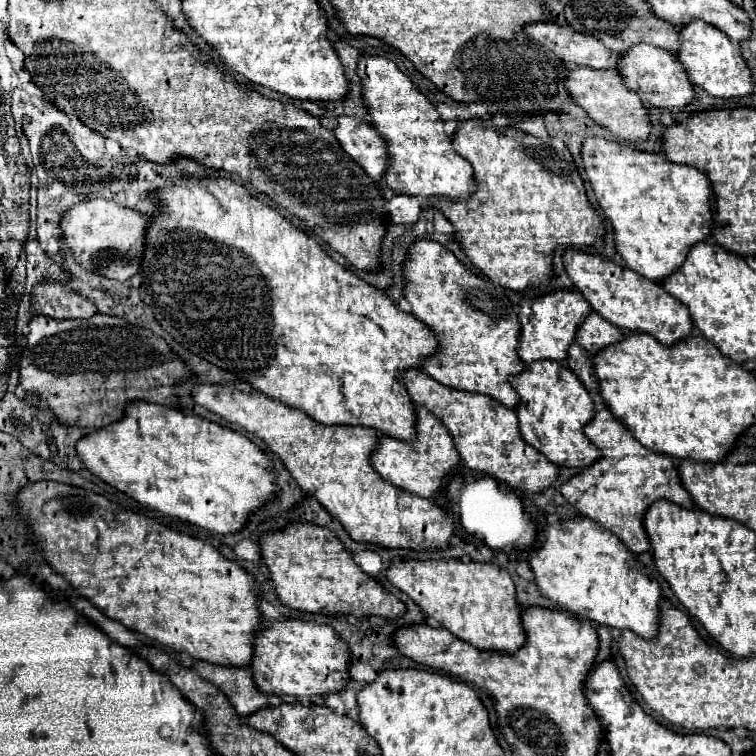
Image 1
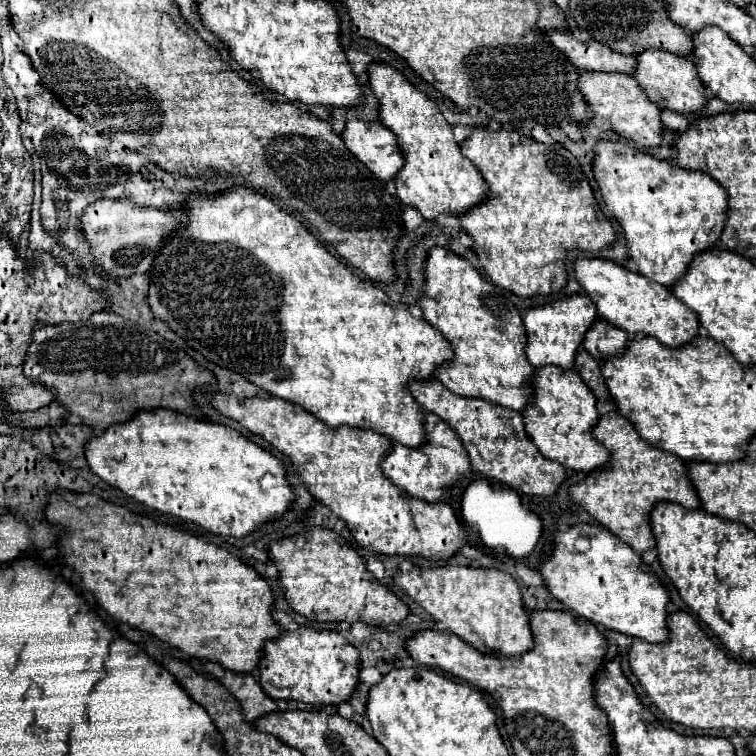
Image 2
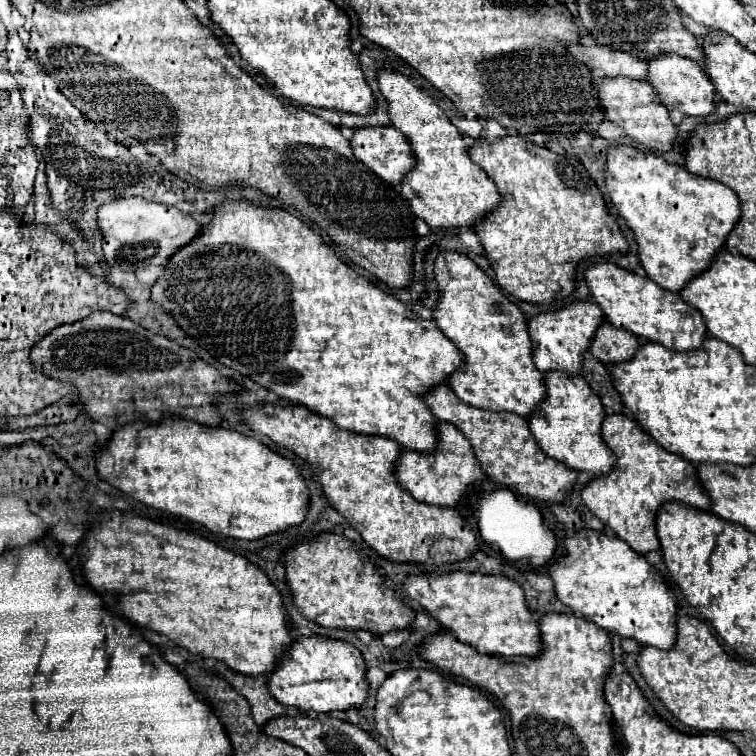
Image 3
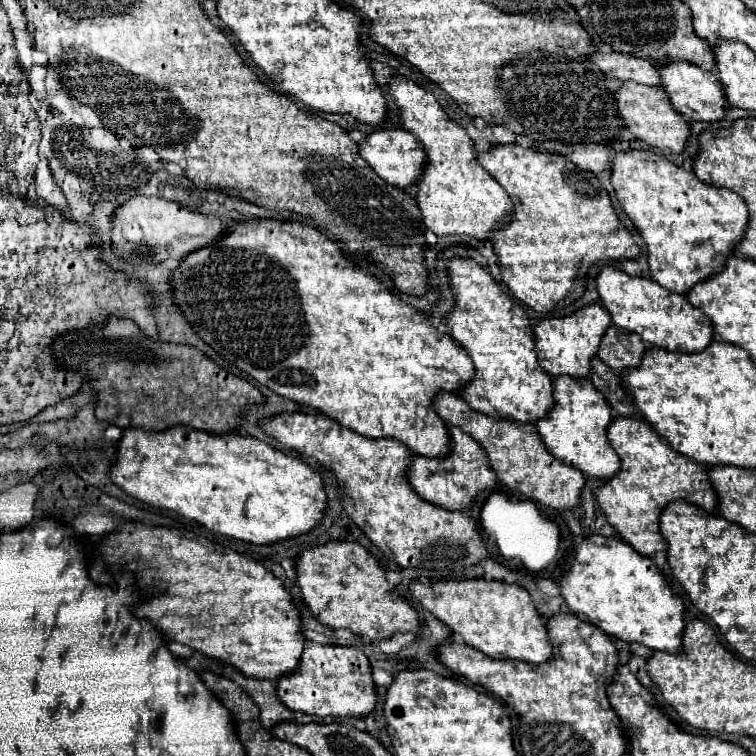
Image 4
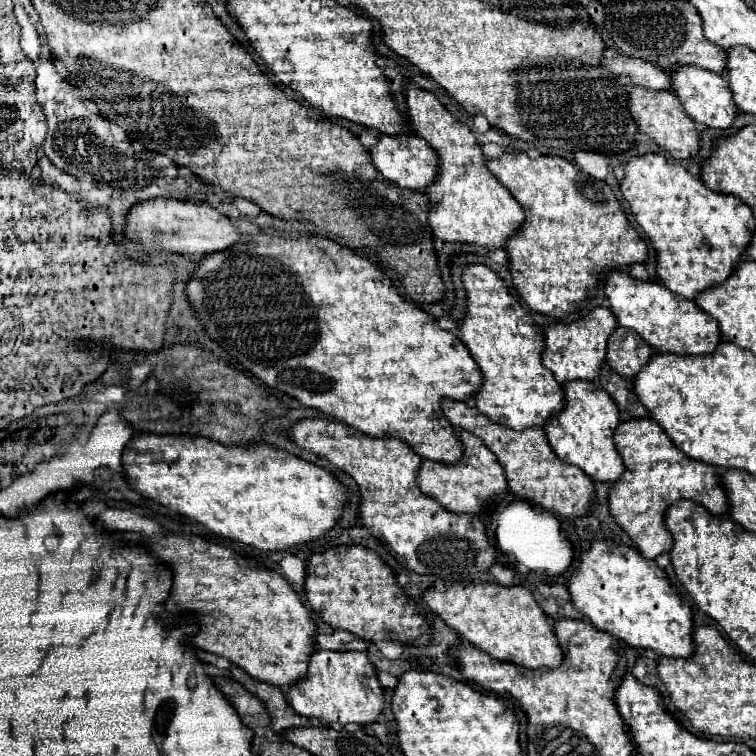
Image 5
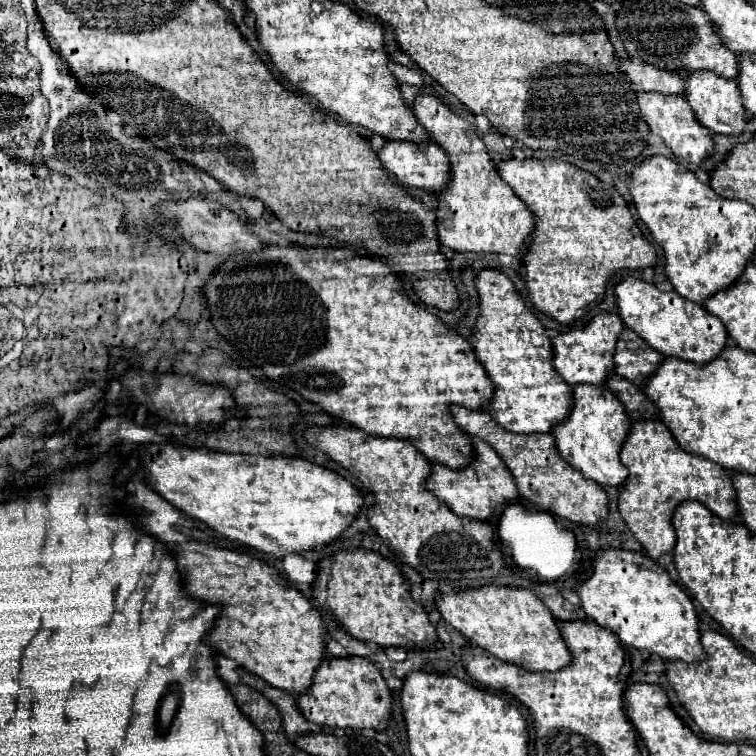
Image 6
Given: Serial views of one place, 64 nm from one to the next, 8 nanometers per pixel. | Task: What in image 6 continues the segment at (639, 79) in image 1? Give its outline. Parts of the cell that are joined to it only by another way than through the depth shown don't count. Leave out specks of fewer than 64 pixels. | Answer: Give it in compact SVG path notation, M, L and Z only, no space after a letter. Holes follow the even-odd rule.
M694 70L684 78L684 82L686 82L684 98L690 104L690 108L694 110L696 118L702 126L706 126L708 130L712 130L716 134L740 134L744 130L744 122L748 116L742 106L734 80L726 80L708 70Z

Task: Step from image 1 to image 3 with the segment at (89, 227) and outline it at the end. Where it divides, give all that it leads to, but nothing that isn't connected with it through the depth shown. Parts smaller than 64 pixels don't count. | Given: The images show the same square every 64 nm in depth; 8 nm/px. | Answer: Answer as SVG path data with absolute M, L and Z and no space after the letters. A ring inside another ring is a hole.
M128 198L128 200L114 200L114 202L106 202L98 208L96 214L96 222L98 222L98 230L102 234L102 252L104 258L108 262L110 268L120 268L122 272L136 272L136 270L144 270L150 266L160 266L164 264L180 246L188 244L200 230L200 224L196 226L196 220L172 206L164 206L158 202L148 202L142 198Z

